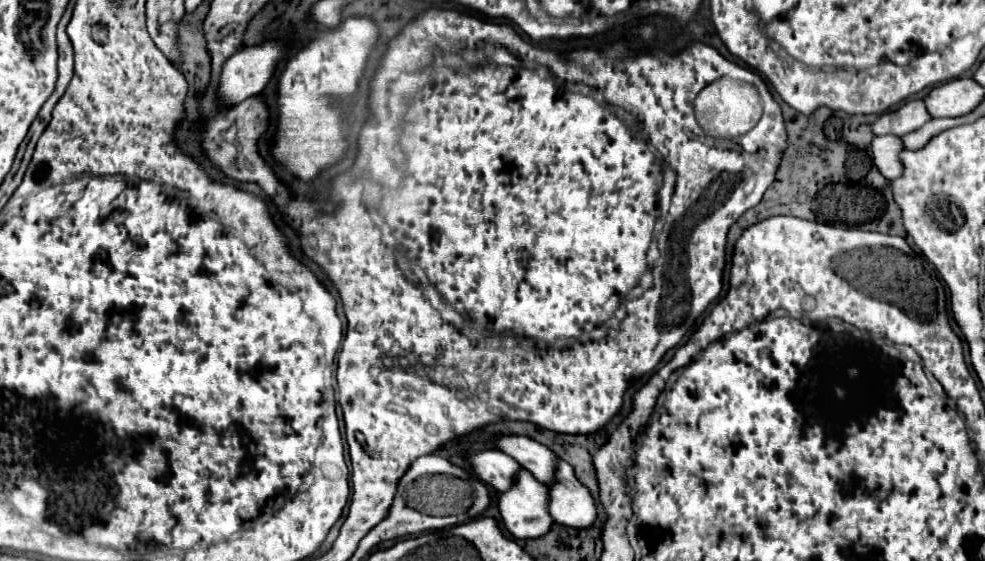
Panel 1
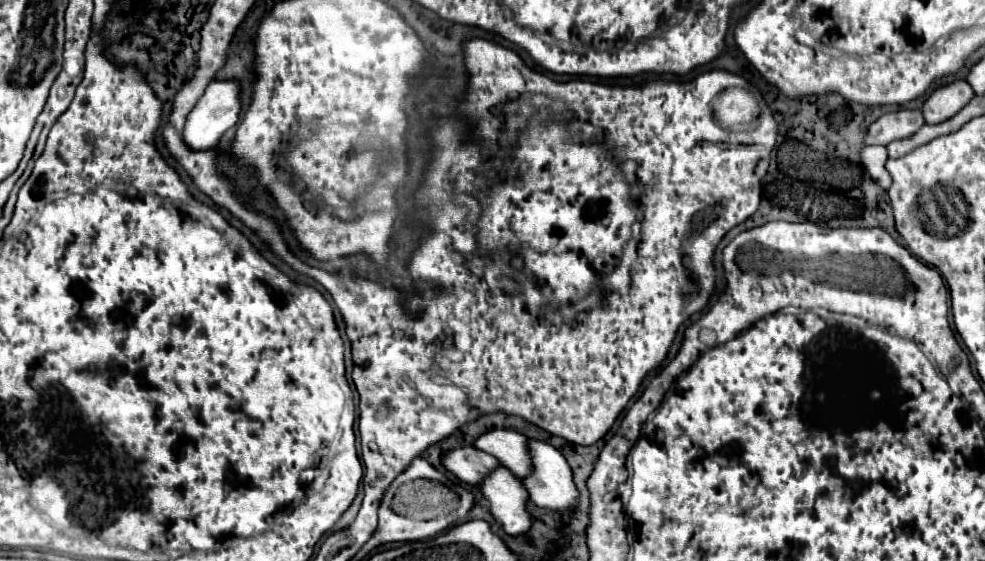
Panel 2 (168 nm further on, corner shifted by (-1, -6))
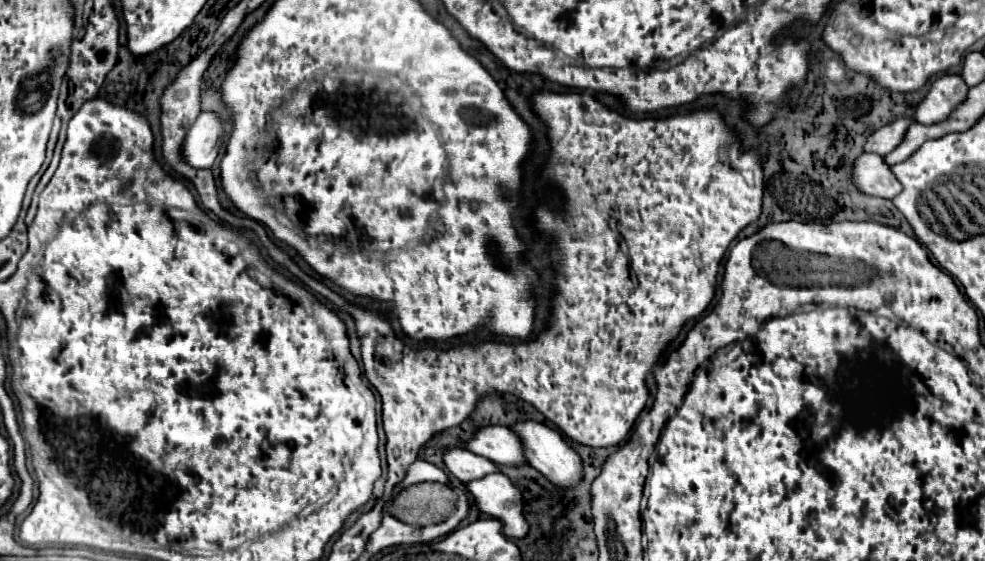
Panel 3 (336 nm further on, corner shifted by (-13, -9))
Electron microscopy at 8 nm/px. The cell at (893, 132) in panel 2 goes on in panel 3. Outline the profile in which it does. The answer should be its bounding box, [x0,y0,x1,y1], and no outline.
[864,119,912,157]

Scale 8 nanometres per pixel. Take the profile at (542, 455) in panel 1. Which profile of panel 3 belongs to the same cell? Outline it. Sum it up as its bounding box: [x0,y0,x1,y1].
[466,425,524,465]

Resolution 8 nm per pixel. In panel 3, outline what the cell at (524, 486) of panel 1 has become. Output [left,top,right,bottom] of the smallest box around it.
[466,473,528,537]

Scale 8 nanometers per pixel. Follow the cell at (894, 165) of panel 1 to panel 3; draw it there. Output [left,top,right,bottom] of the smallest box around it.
[850,153,902,199]

